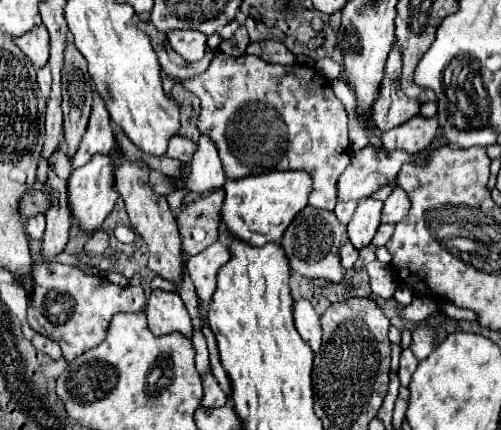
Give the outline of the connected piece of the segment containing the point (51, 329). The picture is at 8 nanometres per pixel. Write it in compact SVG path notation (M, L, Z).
M41 262L33 268L33 294L27 308L31 328L55 340L67 362L101 344L109 320L119 312L145 312L145 292L141 286L117 286L103 276L87 276L77 266Z

